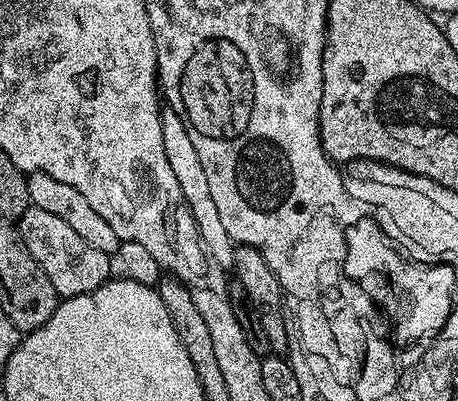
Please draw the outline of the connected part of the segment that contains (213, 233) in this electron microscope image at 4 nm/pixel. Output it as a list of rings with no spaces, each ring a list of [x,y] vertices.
[[[168,106],[162,107],[160,133],[164,133],[164,153],[168,153],[168,165],[172,168],[176,181],[180,181],[180,193],[184,193],[184,201],[188,201],[192,221],[196,221],[196,229],[200,233],[202,244],[206,246],[206,252],[223,269],[233,268],[236,240],[228,233],[228,229],[224,229],[220,212],[216,210],[216,204],[208,186],[208,177],[204,174],[204,165],[200,165],[196,145],[192,145],[192,137],[188,137],[188,129],[184,129],[184,121],[180,121],[180,117]]]

